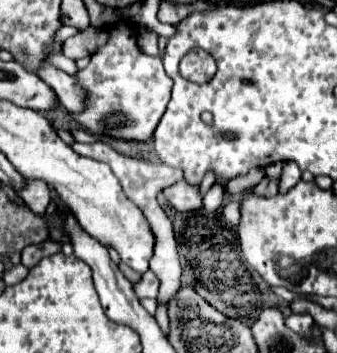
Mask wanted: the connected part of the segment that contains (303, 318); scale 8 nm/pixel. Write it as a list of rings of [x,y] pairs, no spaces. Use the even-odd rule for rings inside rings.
[[[291,313],[291,315],[287,317],[287,325],[289,325],[291,329],[299,331],[299,335],[301,335],[301,331],[303,331],[303,335],[305,335],[305,333],[309,333],[309,325],[313,325],[313,317],[311,317],[309,313]]]

